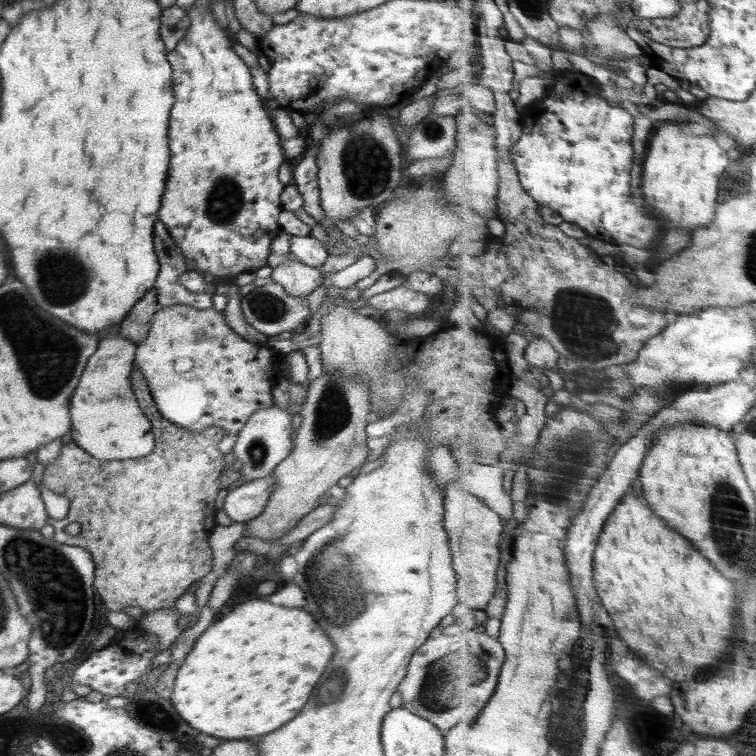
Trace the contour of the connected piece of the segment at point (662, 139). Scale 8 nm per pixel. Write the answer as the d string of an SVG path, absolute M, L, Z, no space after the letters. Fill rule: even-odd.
M685 123L668 124L652 137L651 145L643 158L646 168L644 192L646 196L654 196L646 198L646 202L654 210L658 210L660 218L670 226L692 230L710 226L716 220L720 180L724 172L728 172L732 160L714 135L684 134L682 127Z

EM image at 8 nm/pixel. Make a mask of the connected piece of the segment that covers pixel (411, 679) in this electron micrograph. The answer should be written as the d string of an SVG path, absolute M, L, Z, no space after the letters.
M454 617L434 628L426 642L411 656L405 678L397 688L402 695L401 706L428 719L443 735L457 724L474 724L497 694L507 658L507 651L492 626L474 617Z

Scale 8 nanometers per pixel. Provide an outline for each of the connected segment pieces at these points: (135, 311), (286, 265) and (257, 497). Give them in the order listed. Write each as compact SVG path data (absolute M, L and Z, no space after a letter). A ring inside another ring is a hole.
M154 288L146 296L138 300L124 317L124 320L119 323L119 336L131 340L136 345L146 340L154 313L160 307L157 296L158 291Z
M290 254L290 258L273 268L271 277L292 297L308 297L323 284L323 274L318 267L302 264Z
M268 475L258 480L244 482L229 493L223 493L222 510L234 523L246 523L262 514L270 493L273 493L274 477Z

